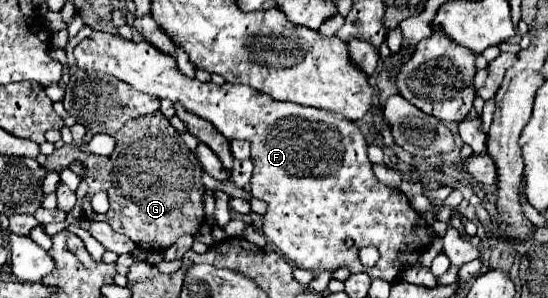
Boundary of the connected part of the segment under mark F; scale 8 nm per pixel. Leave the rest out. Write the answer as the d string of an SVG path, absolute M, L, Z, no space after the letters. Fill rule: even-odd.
M93 31L91 37L83 39L73 49L77 67L85 73L107 73L117 77L119 81L129 83L133 89L149 93L157 99L171 99L173 103L179 103L185 107L185 111L195 113L197 117L209 121L221 135L227 139L247 139L251 143L251 159L255 165L253 177L251 177L251 195L257 199L267 201L269 209L263 217L263 233L273 247L277 247L293 265L311 269L315 275L321 271L335 271L339 267L349 267L351 273L361 273L365 267L359 261L359 249L361 247L375 247L381 257L375 267L367 267L365 273L371 275L371 279L381 277L385 281L395 281L401 277L401 265L397 263L399 255L403 251L413 251L427 247L433 239L433 233L425 219L411 207L409 199L401 195L399 189L391 189L383 185L375 173L373 163L367 157L367 141L359 127L351 121L347 121L339 113L329 113L315 107L305 107L297 103L287 101L275 101L269 95L255 91L249 85L215 85L213 81L201 83L199 79L185 77L175 59L165 55L163 51L157 51L147 41L125 41L119 35ZM351 237L355 245L349 249L345 245L345 239Z

